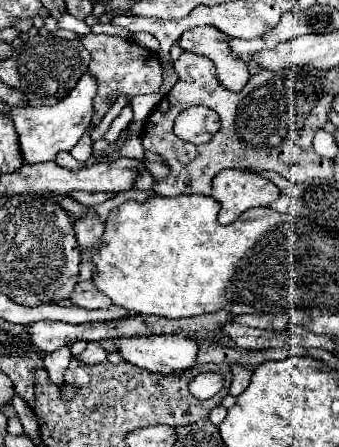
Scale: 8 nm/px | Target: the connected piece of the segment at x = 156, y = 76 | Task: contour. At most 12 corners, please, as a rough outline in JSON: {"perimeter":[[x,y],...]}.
{"perimeter":[[83,35],[97,81],[93,125],[109,97],[157,93],[157,53],[117,35]]}

